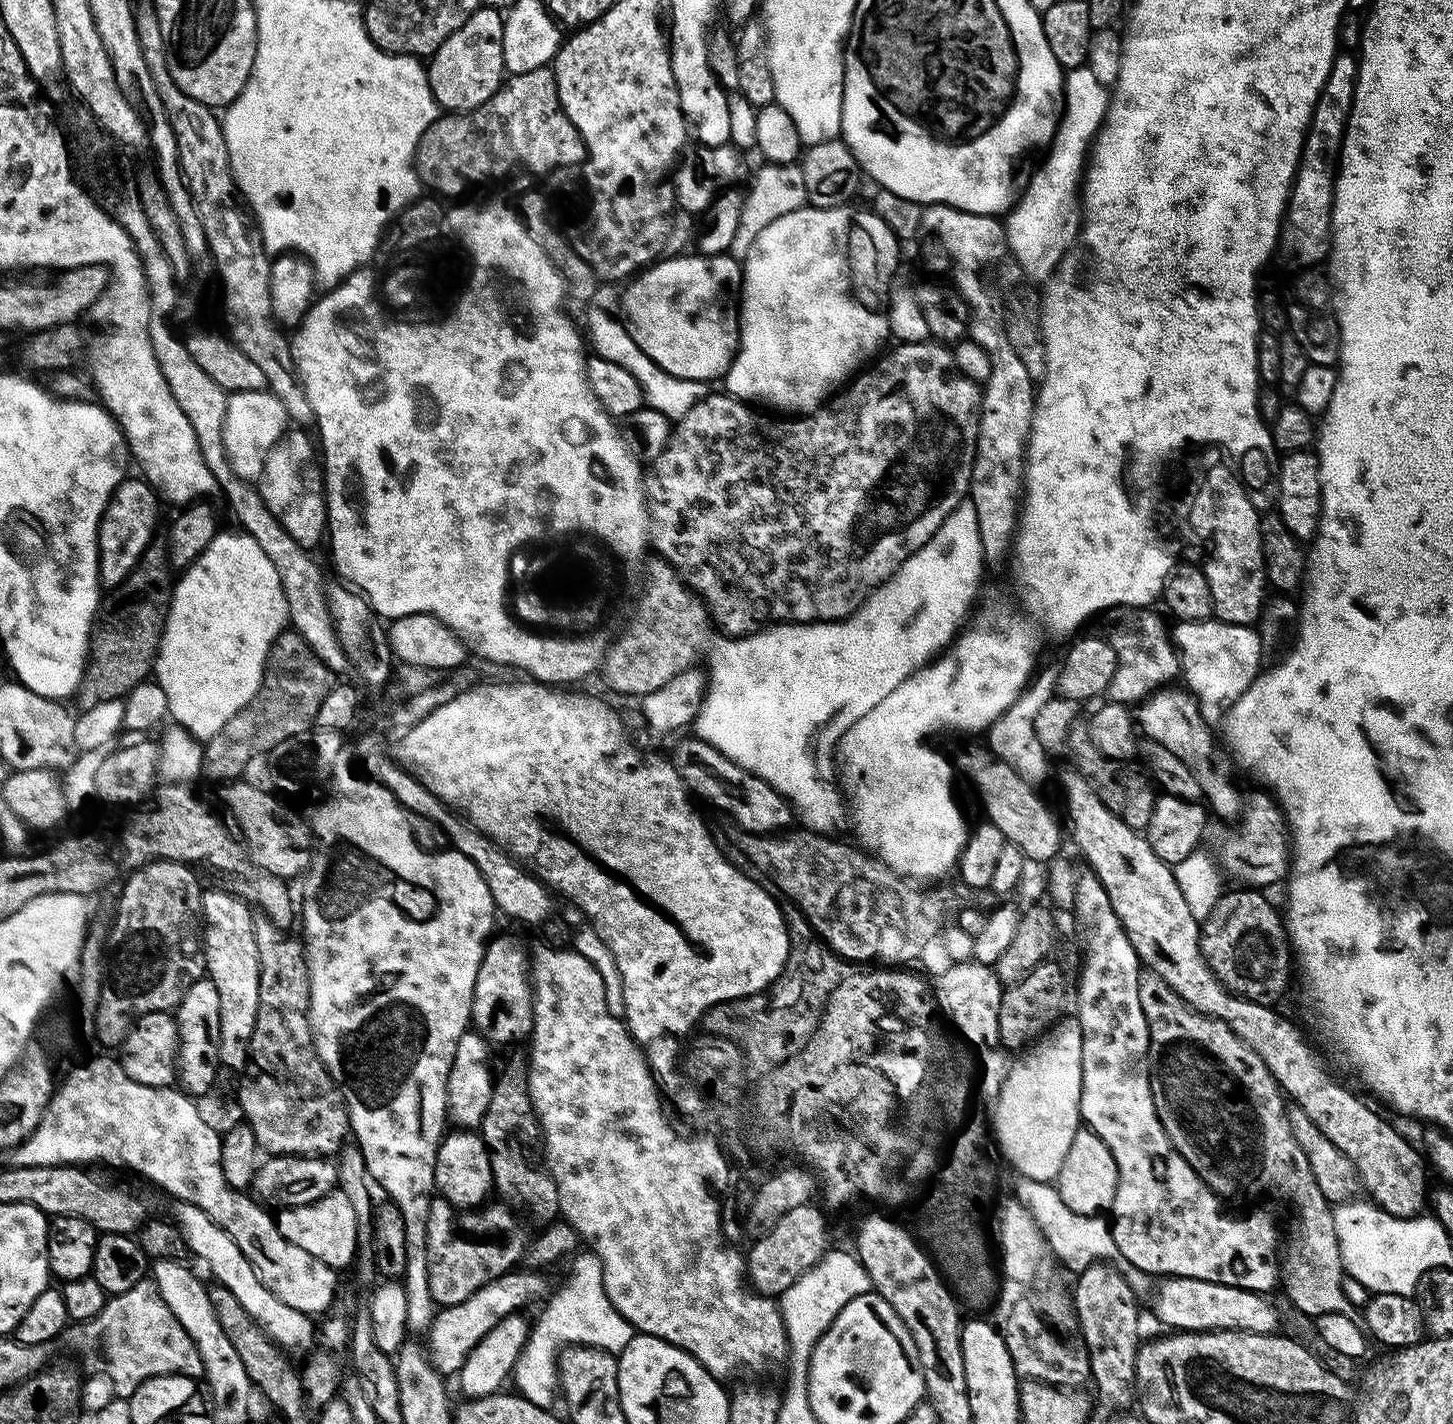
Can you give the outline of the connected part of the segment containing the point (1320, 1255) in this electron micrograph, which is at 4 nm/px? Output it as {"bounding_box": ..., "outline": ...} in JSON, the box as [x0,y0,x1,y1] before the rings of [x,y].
{"bounding_box":[1282,1238,1354,1317],"outline":[[[1314,1238],[1303,1244],[1297,1241],[1294,1250],[1290,1251],[1286,1262],[1282,1264],[1282,1288],[1286,1300],[1302,1313],[1317,1317],[1330,1312],[1341,1312],[1342,1315],[1352,1316],[1354,1307],[1343,1293],[1342,1282],[1346,1275],[1342,1254],[1338,1246],[1338,1238]]]}

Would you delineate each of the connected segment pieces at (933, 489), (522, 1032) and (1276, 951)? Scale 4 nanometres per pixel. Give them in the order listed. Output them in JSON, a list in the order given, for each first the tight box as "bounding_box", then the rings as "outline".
[{"bounding_box":[644,340,981,637],"outline":[[[918,340],[900,342],[895,346],[897,348],[893,352],[886,353],[884,357],[881,355],[875,363],[865,367],[860,384],[856,384],[852,392],[844,392],[844,396],[840,396],[840,400],[836,400],[832,408],[824,408],[820,416],[800,414],[795,418],[788,418],[792,420],[775,420],[772,417],[774,415],[765,414],[753,406],[736,404],[734,396],[723,390],[713,391],[703,396],[682,419],[675,421],[666,450],[662,450],[662,454],[658,454],[658,458],[647,465],[644,473],[644,498],[648,509],[651,551],[659,559],[671,564],[681,580],[704,601],[715,627],[717,624],[724,631],[721,633],[725,637],[747,636],[757,631],[758,626],[768,626],[773,622],[814,624],[839,620],[855,612],[870,590],[888,579],[888,560],[892,566],[899,565],[906,552],[904,547],[908,544],[908,536],[904,531],[927,510],[928,492],[936,496],[940,491],[952,492],[963,484],[965,487],[972,471],[972,457],[976,454],[981,385],[956,369],[952,348],[943,343]]]},{"bounding_box":[472,935,532,1045],"outline":[[[493,935],[484,945],[478,978],[474,978],[472,1019],[475,1031],[486,1034],[493,1045],[511,1040],[527,1041],[532,1034],[532,997],[530,956],[512,936]]]},{"bounding_box":[1200,886,1290,1005],"outline":[[[1244,886],[1241,892],[1225,891],[1210,910],[1210,914],[1200,924],[1200,949],[1212,973],[1223,983],[1225,989],[1234,996],[1241,996],[1259,1004],[1275,1005],[1276,999],[1288,984],[1288,964],[1290,968],[1290,945],[1286,939],[1286,929],[1281,913],[1264,897],[1265,893]]]}]

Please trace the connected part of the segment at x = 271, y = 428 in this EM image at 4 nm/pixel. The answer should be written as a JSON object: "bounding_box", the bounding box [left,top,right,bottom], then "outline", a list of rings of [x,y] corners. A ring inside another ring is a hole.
{"bounding_box":[224,390,289,481],"outline":[[[243,390],[231,393],[224,419],[224,445],[232,469],[243,480],[259,481],[266,454],[270,454],[274,442],[278,442],[278,438],[289,424],[286,407],[271,390]]]}

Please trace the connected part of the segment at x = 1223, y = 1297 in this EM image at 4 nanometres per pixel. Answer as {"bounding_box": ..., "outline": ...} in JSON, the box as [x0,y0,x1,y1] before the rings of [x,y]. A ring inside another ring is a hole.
{"bounding_box":[1152,1276,1280,1336],"outline":[[[1172,1276],[1163,1282],[1165,1284],[1157,1290],[1152,1300],[1152,1308],[1162,1323],[1169,1324],[1169,1329],[1186,1332],[1235,1330],[1271,1336],[1280,1327],[1277,1305],[1261,1293],[1233,1288],[1231,1284],[1212,1284],[1208,1280],[1194,1280],[1184,1276]]]}

